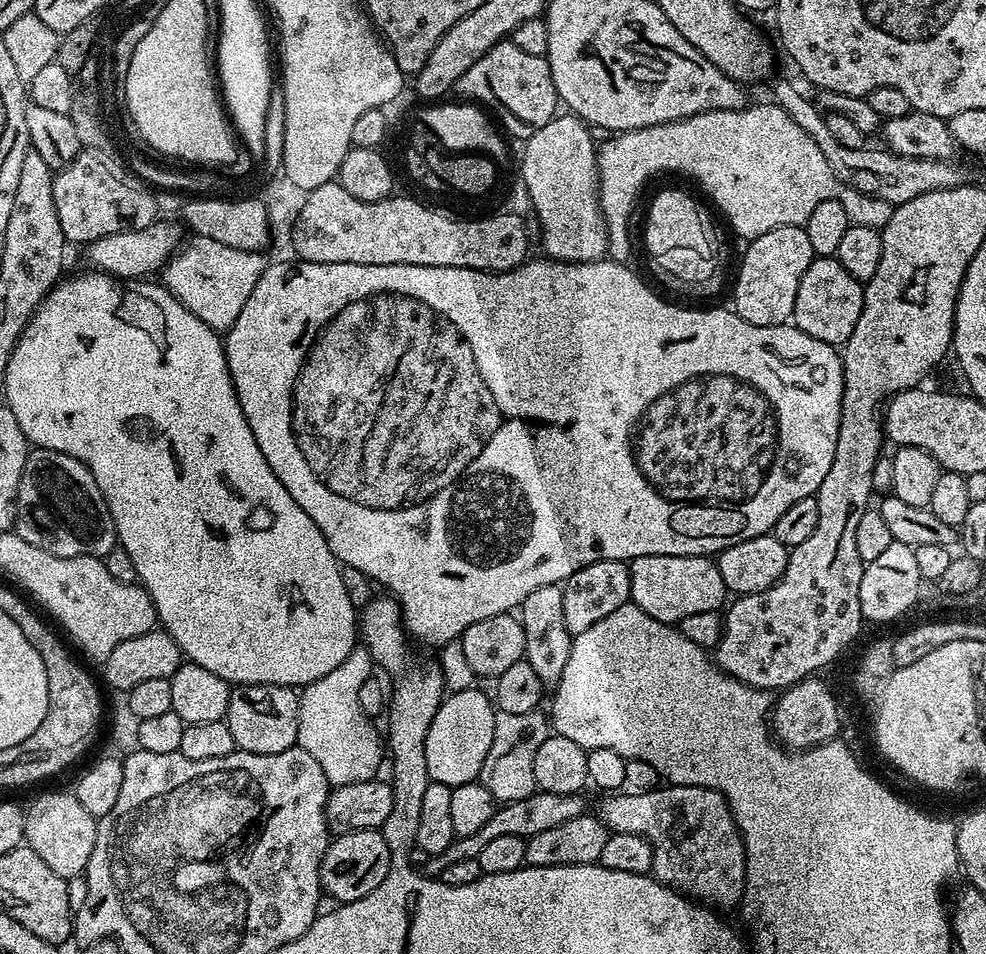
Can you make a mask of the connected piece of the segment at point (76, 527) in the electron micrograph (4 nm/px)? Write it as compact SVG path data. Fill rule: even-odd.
M33 447L26 458L26 466L22 466L22 478L18 482L16 491L14 531L23 540L30 542L30 546L46 550L58 558L78 558L79 556L103 558L106 554L110 554L110 550L118 544L116 527L110 518L110 510L90 470L74 457L49 448Z

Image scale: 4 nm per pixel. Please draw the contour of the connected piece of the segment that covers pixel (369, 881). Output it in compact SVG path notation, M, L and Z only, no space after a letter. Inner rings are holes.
M367 828L342 832L329 839L328 848L322 854L320 886L325 897L333 896L333 901L349 904L358 898L366 898L370 890L378 890L380 883L387 880L389 868L390 851L380 830Z

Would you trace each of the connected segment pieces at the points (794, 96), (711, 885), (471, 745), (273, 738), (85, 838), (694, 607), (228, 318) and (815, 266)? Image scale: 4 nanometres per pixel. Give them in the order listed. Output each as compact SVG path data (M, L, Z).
M780 80L772 88L771 99L780 105L810 138L826 154L826 162L830 162L830 170L840 179L841 185L853 188L862 194L870 194L890 202L894 206L902 202L910 202L910 198L918 198L918 194L930 194L930 190L950 190L969 183L970 176L962 165L952 160L931 160L930 158L906 158L897 152L889 152L887 147L851 148L842 146L834 134L830 134L830 126L825 113L817 108L811 99L808 100L788 80Z
M668 784L649 792L617 791L603 797L598 815L609 833L621 832L641 836L652 847L651 875L656 881L713 910L725 910L741 903L744 898L744 843L732 817L726 798L718 790L702 786Z
M476 687L449 693L430 724L425 742L429 779L436 784L456 787L473 783L487 765L495 730L496 708Z
M241 684L232 688L226 722L242 752L278 754L297 743L300 698L296 688L281 684Z
M71 791L48 792L45 796L38 797L32 805L27 805L24 814L24 838L27 847L32 848L34 854L38 854L38 858L42 858L42 862L46 862L46 866L50 866L50 870L54 870L54 874L65 878L79 877L88 867L90 854L94 850L96 822L97 817L90 815L83 808L82 802L78 802L78 798Z
M643 556L634 558L628 564L630 570L631 603L637 604L650 618L658 618L663 624L679 625L682 618L690 614L706 614L723 609L729 595L728 587L722 582L715 559L707 556Z
M192 236L189 241L164 265L162 283L174 298L178 298L178 302L182 302L182 306L186 306L186 310L190 310L190 314L202 318L206 326L217 332L227 333L234 326L238 314L242 314L250 290L254 290L258 278L264 273L266 260L260 252L234 250L222 246L222 242L214 242L214 238Z
M816 256L806 274L802 274L802 282L798 282L798 298L794 298L791 323L798 330L810 334L810 338L818 338L833 346L843 346L850 334L854 334L858 314L862 314L863 301L864 284L854 279L842 262L838 262L835 256Z

